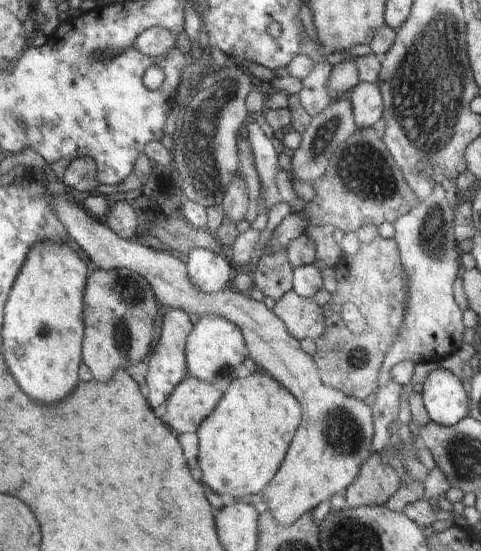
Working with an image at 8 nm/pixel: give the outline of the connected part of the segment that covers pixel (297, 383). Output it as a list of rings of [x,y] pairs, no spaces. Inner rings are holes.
[[[17,166],[16,170],[17,180],[29,179],[31,173],[26,170],[34,172],[35,182],[44,189],[54,212],[67,228],[69,242],[79,246],[95,267],[103,270],[127,268],[138,272],[154,287],[155,295],[165,309],[188,311],[197,318],[219,316],[229,320],[242,331],[251,359],[282,383],[301,403],[303,419],[287,449],[287,463],[283,461],[283,471],[279,471],[279,475],[275,475],[259,493],[262,498],[260,505],[273,513],[279,524],[290,526],[303,514],[313,511],[319,503],[353,485],[363,462],[372,454],[372,409],[363,400],[345,395],[338,389],[328,388],[322,382],[313,357],[302,351],[300,341],[287,331],[282,319],[263,302],[258,302],[233,287],[211,293],[199,290],[190,282],[186,264],[173,249],[157,251],[144,246],[137,238],[126,240],[119,237],[109,226],[97,223],[82,205],[70,200],[60,181],[49,182],[52,187],[45,187],[43,182],[48,180],[48,176],[42,169]],[[53,190],[57,193],[52,192]]]

